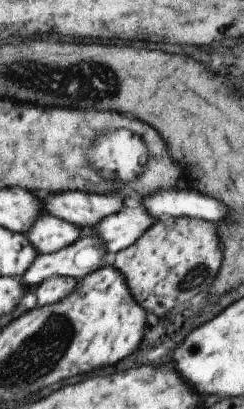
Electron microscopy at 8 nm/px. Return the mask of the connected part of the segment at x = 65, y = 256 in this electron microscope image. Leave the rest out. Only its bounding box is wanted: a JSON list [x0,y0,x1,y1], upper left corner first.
[21,231,107,289]

